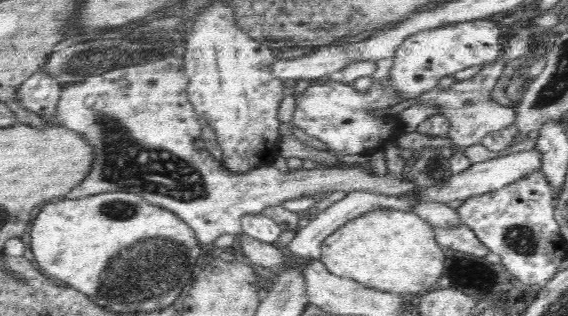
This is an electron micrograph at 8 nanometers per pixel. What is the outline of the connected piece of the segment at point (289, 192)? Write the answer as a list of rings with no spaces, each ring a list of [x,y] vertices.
[[[171,55],[162,56],[154,62],[134,63],[126,67],[112,68],[104,74],[88,77],[84,83],[63,86],[53,123],[81,135],[93,147],[95,155],[88,175],[76,187],[73,187],[72,191],[64,195],[64,199],[95,196],[97,193],[114,191],[132,193],[152,205],[175,213],[194,230],[199,243],[207,248],[214,245],[219,235],[241,233],[241,219],[244,215],[260,213],[274,205],[281,206],[288,199],[326,191],[330,193],[333,191],[366,191],[374,195],[395,195],[396,197],[418,191],[417,185],[407,176],[402,180],[392,178],[390,175],[378,176],[358,165],[345,169],[337,166],[308,170],[302,167],[286,173],[281,173],[273,165],[266,165],[252,169],[248,173],[234,175],[225,169],[220,169],[218,161],[204,163],[212,157],[202,147],[199,116],[192,104],[188,102],[187,87],[188,78],[183,59],[174,58]]]

